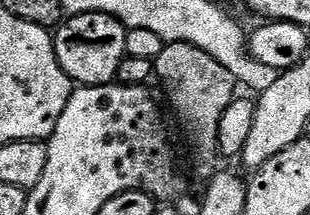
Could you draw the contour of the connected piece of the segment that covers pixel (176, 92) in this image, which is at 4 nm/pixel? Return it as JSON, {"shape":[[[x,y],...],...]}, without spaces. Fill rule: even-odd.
{"shape":[[[165,44],[162,54],[154,62],[154,76],[164,87],[184,132],[188,135],[188,144],[192,147],[192,168],[201,182],[207,182],[218,171],[218,122],[222,122],[222,114],[226,114],[226,106],[237,99],[238,85],[235,78],[210,58],[202,50],[189,44]]]}

